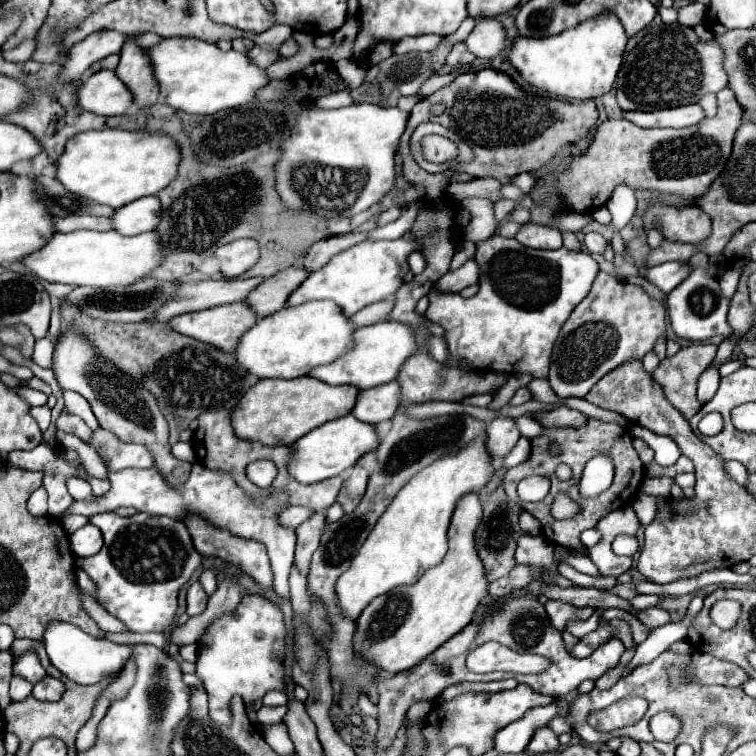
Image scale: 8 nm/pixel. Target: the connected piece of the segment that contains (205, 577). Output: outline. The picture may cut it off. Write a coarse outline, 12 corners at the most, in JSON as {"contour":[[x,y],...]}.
{"contour":[[204,570],[200,582],[208,596],[216,592],[216,576]]}

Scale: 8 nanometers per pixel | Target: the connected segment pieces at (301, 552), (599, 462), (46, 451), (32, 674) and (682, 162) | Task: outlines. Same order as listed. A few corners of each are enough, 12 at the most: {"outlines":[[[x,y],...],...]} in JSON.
{"outlines":[[[316,512],[296,528],[296,560],[308,574],[326,516]],[[609,456],[588,461],[580,478],[584,498],[598,496],[612,484]],[[56,442],[16,450],[8,462],[44,472],[50,516],[60,516],[74,498],[66,490],[76,466],[60,456]],[[34,650],[14,662],[14,672],[36,684],[46,676]],[[730,88],[688,128],[598,126],[538,204],[594,212],[620,184],[684,198],[716,180],[742,124]]]}

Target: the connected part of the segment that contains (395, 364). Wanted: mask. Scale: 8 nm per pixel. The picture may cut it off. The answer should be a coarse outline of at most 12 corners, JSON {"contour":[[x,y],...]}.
{"contour":[[410,324],[356,332],[356,348],[310,376],[360,390],[392,382],[418,352]]}

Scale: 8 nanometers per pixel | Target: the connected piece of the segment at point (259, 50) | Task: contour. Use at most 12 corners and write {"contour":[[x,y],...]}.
{"contour":[[254,46],[252,58],[268,68],[280,58],[278,50]]}

